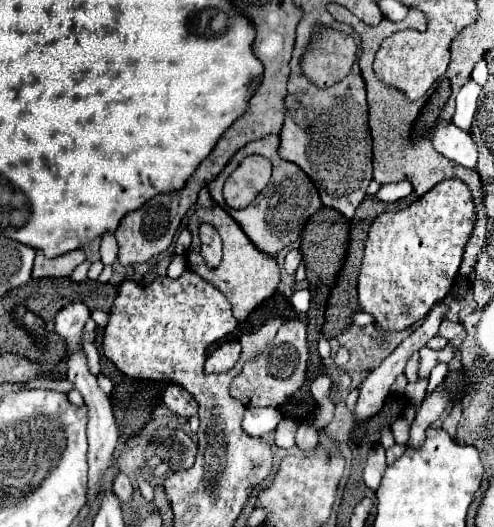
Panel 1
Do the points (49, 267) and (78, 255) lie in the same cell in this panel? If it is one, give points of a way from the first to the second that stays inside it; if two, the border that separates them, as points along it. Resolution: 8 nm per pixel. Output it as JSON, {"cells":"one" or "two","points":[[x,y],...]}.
{"cells":"one","points":[[63,265]]}

